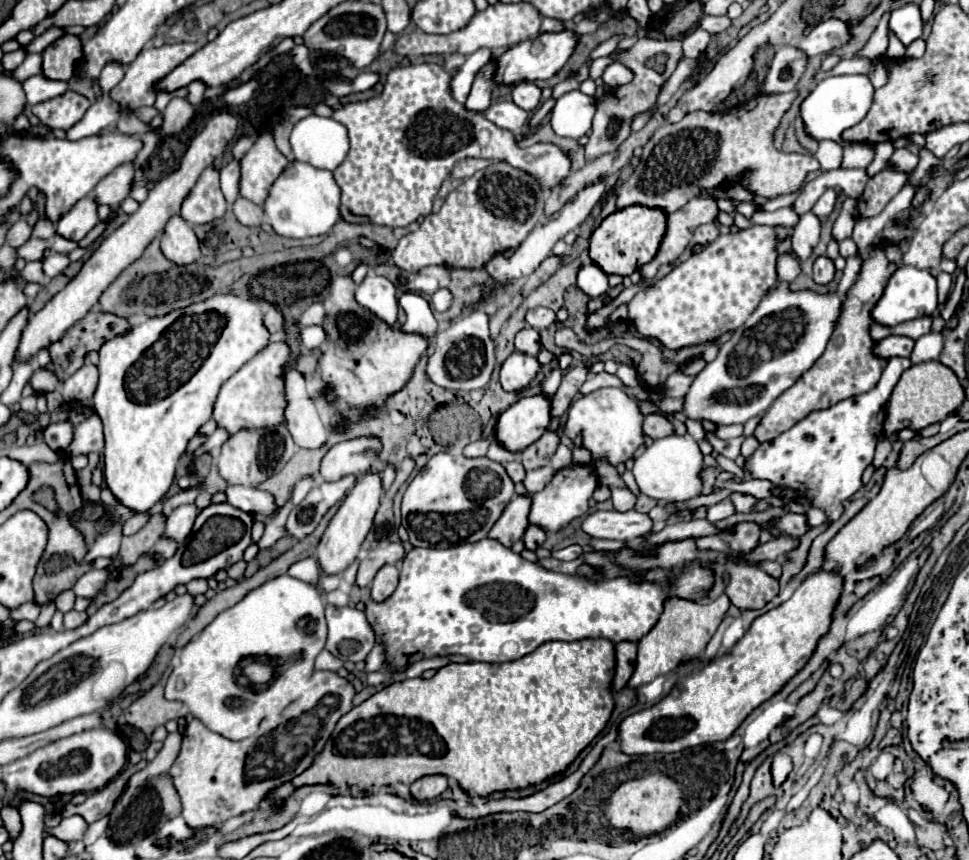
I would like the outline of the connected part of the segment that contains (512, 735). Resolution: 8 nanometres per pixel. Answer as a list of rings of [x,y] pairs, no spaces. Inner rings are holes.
[[[582,639],[582,641],[550,641],[540,645],[534,653],[518,659],[518,661],[510,661],[510,663],[450,663],[448,667],[442,667],[440,671],[436,671],[436,675],[432,679],[406,679],[402,683],[392,683],[390,687],[384,687],[382,691],[374,693],[368,701],[364,701],[362,705],[354,707],[350,713],[346,713],[338,725],[336,731],[332,735],[332,739],[326,743],[324,751],[316,757],[314,765],[310,769],[306,769],[302,775],[294,777],[292,785],[294,787],[302,787],[302,785],[310,785],[310,783],[334,783],[334,785],[356,785],[360,789],[368,789],[368,787],[382,787],[382,785],[394,785],[394,783],[404,783],[410,785],[416,779],[424,777],[424,775],[434,775],[434,773],[442,773],[446,777],[454,777],[464,791],[468,791],[470,795],[480,795],[486,797],[494,791],[504,791],[504,789],[522,789],[528,785],[536,785],[542,783],[544,779],[562,773],[574,759],[576,755],[604,729],[606,721],[610,719],[612,707],[614,707],[614,699],[610,695],[610,683],[614,677],[614,643],[608,639]]]

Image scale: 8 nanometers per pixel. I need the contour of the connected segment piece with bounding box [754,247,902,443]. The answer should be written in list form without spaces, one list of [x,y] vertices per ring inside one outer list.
[[[900,247],[872,249],[866,255],[862,271],[860,271],[856,283],[852,285],[852,289],[848,291],[848,299],[842,305],[840,321],[836,321],[836,333],[832,333],[832,341],[828,341],[828,349],[824,351],[820,361],[816,361],[816,365],[812,365],[812,369],[808,369],[804,373],[804,377],[800,377],[800,381],[796,381],[796,385],[786,389],[770,405],[770,409],[762,415],[762,419],[754,431],[754,437],[760,443],[772,441],[780,433],[794,427],[808,413],[818,411],[818,409],[828,409],[828,407],[836,405],[838,401],[862,395],[878,383],[886,361],[872,355],[874,341],[870,339],[870,333],[868,333],[870,323],[872,323],[870,311],[876,305],[876,301],[880,299],[882,289],[888,283],[888,277],[896,271],[896,263],[900,259],[902,259]]]

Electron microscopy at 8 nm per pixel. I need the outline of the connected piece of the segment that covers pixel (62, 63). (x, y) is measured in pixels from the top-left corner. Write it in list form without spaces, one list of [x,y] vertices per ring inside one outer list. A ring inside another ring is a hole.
[[[62,35],[42,53],[42,75],[46,79],[68,81],[74,75],[74,65],[82,57],[82,43],[74,35]]]

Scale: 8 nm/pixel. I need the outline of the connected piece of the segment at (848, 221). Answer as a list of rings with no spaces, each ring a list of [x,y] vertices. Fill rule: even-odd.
[[[846,199],[846,201],[844,201],[844,207],[842,207],[842,213],[840,213],[840,217],[836,219],[834,229],[832,229],[834,239],[842,241],[842,239],[850,237],[856,219],[858,219],[858,213],[856,213],[856,201],[854,201],[854,199]]]

